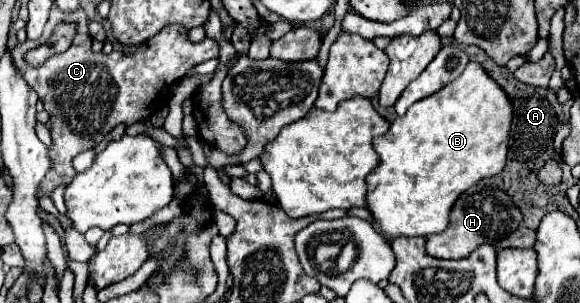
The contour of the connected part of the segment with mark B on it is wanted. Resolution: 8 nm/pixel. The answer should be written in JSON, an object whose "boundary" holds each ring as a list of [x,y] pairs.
{"boundary":[[[469,63],[463,71],[463,75],[459,75],[459,79],[455,79],[455,83],[449,83],[447,87],[439,89],[435,95],[429,95],[427,99],[419,101],[419,103],[413,103],[409,107],[409,111],[403,115],[403,117],[397,117],[389,131],[383,135],[383,137],[377,137],[373,147],[375,151],[379,153],[381,157],[381,163],[377,165],[375,171],[369,173],[367,177],[367,207],[369,211],[373,213],[373,219],[379,223],[381,227],[381,233],[385,233],[387,237],[399,237],[399,235],[421,235],[421,237],[427,237],[427,235],[433,235],[433,233],[441,233],[447,223],[449,223],[449,211],[451,211],[451,205],[455,203],[455,199],[467,191],[469,187],[477,185],[481,179],[485,177],[495,177],[499,175],[503,169],[505,169],[505,163],[507,163],[507,153],[509,153],[509,131],[511,131],[511,117],[513,117],[513,107],[511,107],[511,101],[507,99],[507,93],[487,75],[487,71],[479,65],[479,63]]]}

